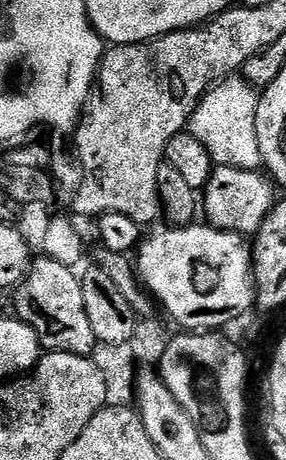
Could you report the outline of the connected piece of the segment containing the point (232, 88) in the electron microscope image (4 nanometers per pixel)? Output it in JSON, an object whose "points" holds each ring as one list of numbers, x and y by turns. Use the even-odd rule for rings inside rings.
{"points":[[234,74,224,80,218,80,197,104,187,130,203,146,213,159,214,165,222,168,238,168,256,172,262,167,259,150,259,134,255,130,257,117,258,89]]}

